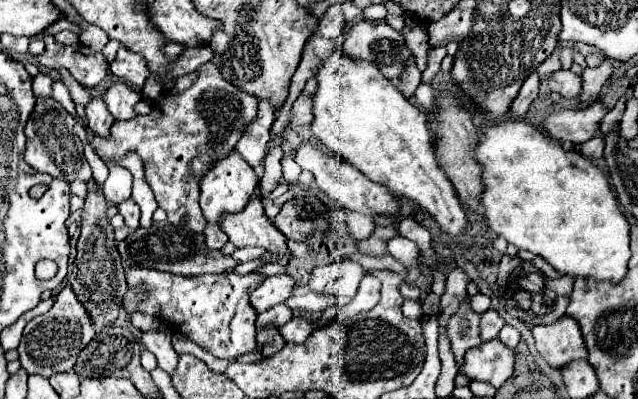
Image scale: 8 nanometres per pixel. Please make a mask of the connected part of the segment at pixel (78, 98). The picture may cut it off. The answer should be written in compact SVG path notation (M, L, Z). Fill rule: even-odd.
M59 71L61 73L61 77L63 77L63 83L67 85L67 89L71 91L71 99L73 99L73 103L79 103L79 105L87 105L89 103L89 99L91 99L91 95L77 83L77 79L73 79L73 75L69 75L69 71Z

